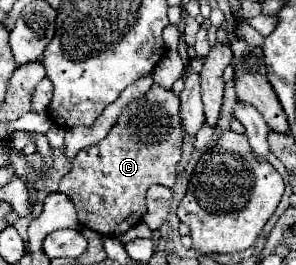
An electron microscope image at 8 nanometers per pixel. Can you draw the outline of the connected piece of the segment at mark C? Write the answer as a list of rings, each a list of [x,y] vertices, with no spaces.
[[[153,86],[141,100],[133,100],[123,110],[117,124],[101,142],[77,152],[71,170],[59,182],[59,192],[73,200],[81,226],[103,236],[121,238],[145,216],[145,192],[149,186],[163,184],[173,188],[181,142],[179,98],[171,90]]]

